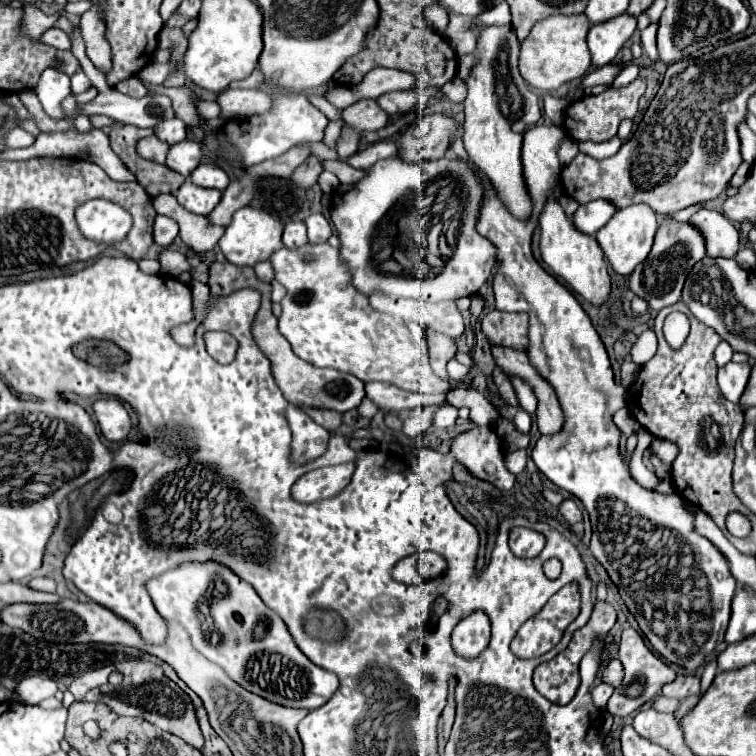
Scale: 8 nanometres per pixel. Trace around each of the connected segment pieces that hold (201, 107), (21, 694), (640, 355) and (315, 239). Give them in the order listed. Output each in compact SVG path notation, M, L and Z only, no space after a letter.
M198 102L198 112L206 120L210 118L220 118L220 106L216 102Z
M26 678L22 682L18 682L18 688L14 688L14 692L18 694L18 700L24 704L38 704L40 700L54 696L58 690L56 682L50 678Z
M648 328L648 330L644 330L640 336L638 336L638 340L634 342L634 346L632 346L632 350L630 350L630 356L632 356L632 362L634 364L644 364L646 360L650 360L650 356L654 356L654 352L656 352L656 334L654 334L654 330L652 328Z
M322 214L308 216L306 218L306 226L308 226L308 240L312 244L324 244L332 236L332 226Z

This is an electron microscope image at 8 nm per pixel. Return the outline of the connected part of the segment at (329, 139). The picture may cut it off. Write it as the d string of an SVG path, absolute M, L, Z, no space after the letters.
M330 122L328 124L328 128L326 128L326 136L324 136L324 144L328 146L328 148L334 148L336 144L336 138L338 138L338 134L340 134L340 126L342 126L342 122Z

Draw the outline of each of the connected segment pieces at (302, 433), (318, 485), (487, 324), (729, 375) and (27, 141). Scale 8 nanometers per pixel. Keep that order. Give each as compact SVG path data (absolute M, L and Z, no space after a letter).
M292 404L286 410L286 418L292 428L290 460L294 464L306 464L306 462L320 458L326 452L330 432L326 432L322 426L318 426L314 420L310 420L310 416L304 410L300 410Z
M346 462L338 466L326 466L304 474L292 488L292 496L298 502L316 502L322 498L336 496L352 478L356 464Z
M492 310L482 320L482 330L488 334L488 340L498 346L510 346L516 350L528 348L528 316L522 314L510 314Z
M728 362L718 370L718 386L726 400L738 402L750 376L750 364L736 364Z
M10 130L6 134L6 146L8 148L24 148L24 146L32 146L32 134L26 130Z

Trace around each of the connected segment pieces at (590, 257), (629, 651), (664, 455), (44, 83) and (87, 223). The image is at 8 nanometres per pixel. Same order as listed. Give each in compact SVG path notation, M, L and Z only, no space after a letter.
M556 186L554 196L546 202L546 208L540 216L540 252L542 260L558 274L566 284L570 284L572 290L576 290L582 298L586 298L592 306L604 306L610 298L610 276L606 270L604 254L594 240L594 236L586 236L578 232L572 224L572 220L564 214L562 206L558 204L558 198L562 196L560 186Z
M626 628L626 630L622 632L622 642L620 642L620 652L618 652L618 656L620 656L620 662L624 664L626 676L624 676L622 684L614 690L614 694L610 696L610 700L608 700L608 708L606 708L606 710L608 710L612 716L628 716L628 714L632 714L632 712L638 710L642 704L650 702L650 700L656 696L656 692L658 692L666 682L674 680L674 676L676 676L676 670L674 670L670 664L666 664L662 658L658 658L658 656L650 650L650 648L646 646L644 638L642 638L634 628Z
M654 438L652 440L652 448L650 448L662 462L668 462L672 464L672 460L676 460L678 456L678 446L670 440L660 440L660 438Z
M46 68L34 92L38 94L42 108L50 118L54 120L66 118L66 114L62 112L62 100L72 94L69 76L57 68Z
M90 200L82 204L76 210L76 220L87 239L110 244L122 240L132 228L130 214L108 200Z

